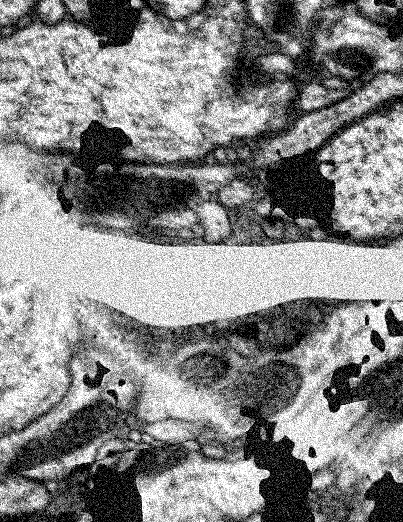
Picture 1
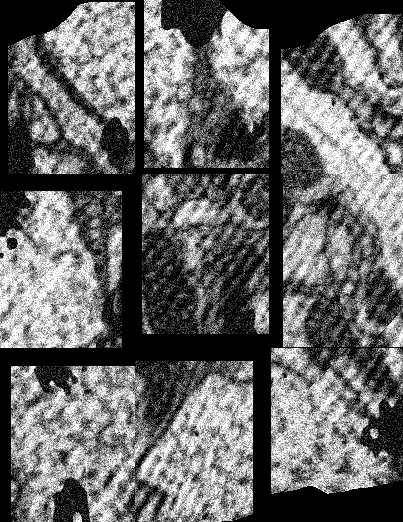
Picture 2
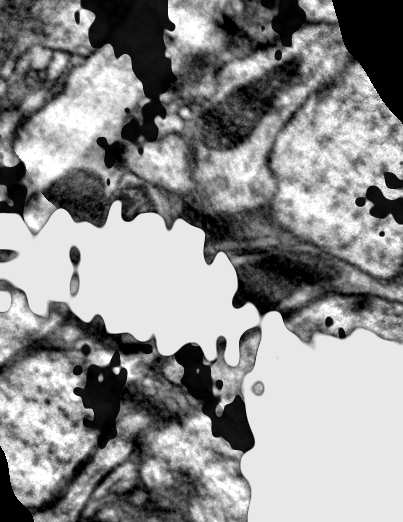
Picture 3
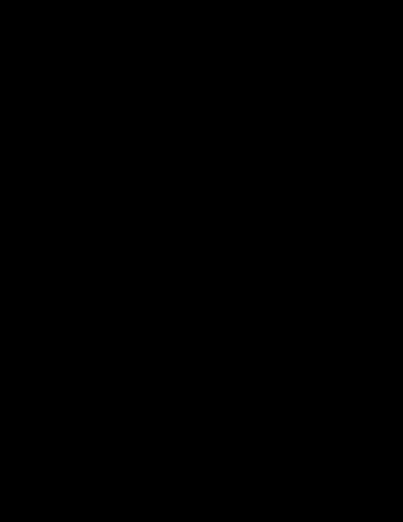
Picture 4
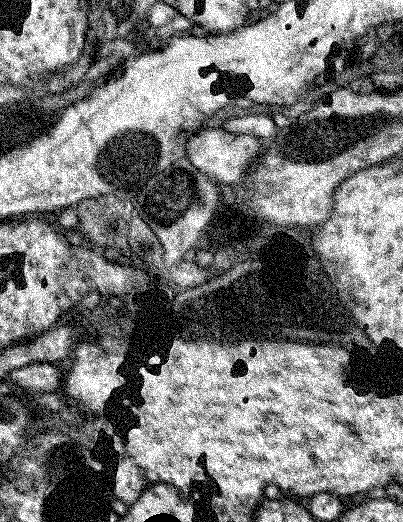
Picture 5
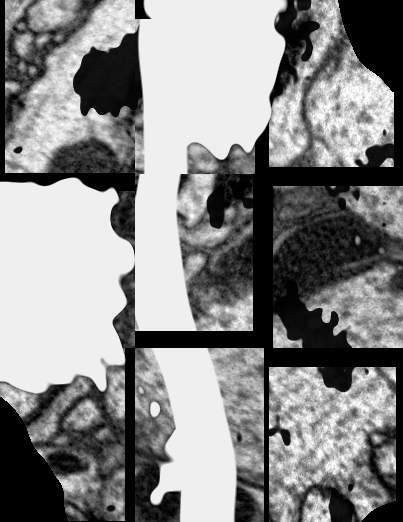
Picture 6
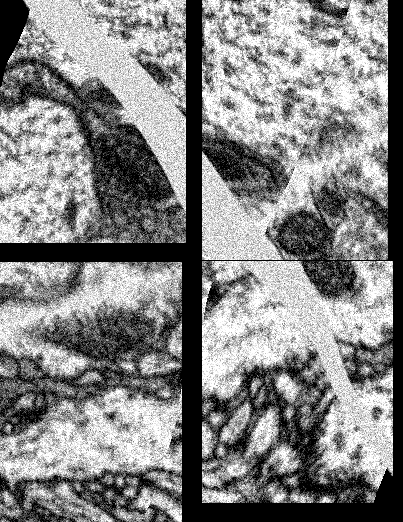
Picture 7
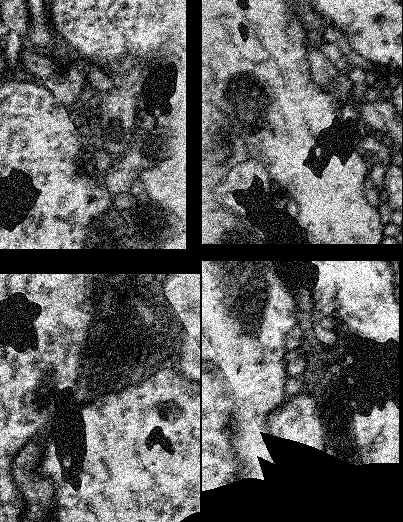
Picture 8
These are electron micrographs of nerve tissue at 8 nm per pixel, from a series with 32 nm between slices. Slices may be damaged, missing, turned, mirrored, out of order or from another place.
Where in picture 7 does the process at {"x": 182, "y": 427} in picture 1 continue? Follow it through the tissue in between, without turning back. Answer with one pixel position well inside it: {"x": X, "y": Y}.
{"x": 154, "y": 364}

